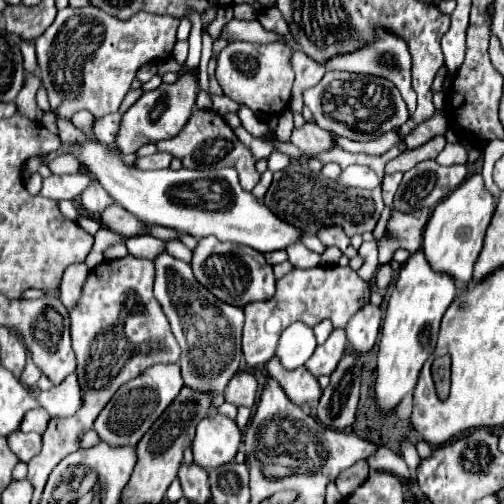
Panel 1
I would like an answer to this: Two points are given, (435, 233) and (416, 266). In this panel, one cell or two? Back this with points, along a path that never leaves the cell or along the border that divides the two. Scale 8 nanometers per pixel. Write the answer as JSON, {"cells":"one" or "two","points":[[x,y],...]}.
{"cells":"two","points":[[421,249],[431,269],[450,276],[456,283],[458,291]]}

